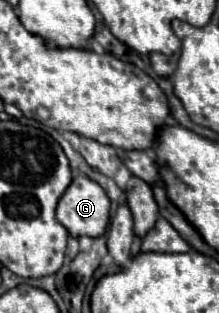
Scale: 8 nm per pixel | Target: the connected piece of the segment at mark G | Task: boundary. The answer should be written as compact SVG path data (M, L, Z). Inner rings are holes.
M75 176L57 204L57 220L75 238L103 236L109 224L109 198L87 176Z

